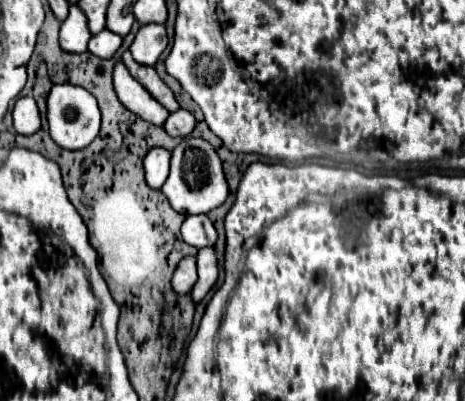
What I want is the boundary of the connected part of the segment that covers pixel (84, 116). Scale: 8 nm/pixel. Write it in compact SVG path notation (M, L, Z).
M72 84L52 86L48 100L46 100L46 118L48 118L50 136L54 138L54 142L58 146L62 146L66 150L86 148L100 132L98 102L88 90L84 90L80 86L72 86Z

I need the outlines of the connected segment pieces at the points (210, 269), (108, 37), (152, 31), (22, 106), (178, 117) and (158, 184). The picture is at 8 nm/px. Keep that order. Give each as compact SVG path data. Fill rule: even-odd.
M214 248L198 250L196 264L198 264L198 282L190 290L190 298L194 300L194 304L198 304L218 280L218 264L216 264Z
M102 30L100 34L90 38L88 50L98 58L112 58L112 54L120 48L120 44L122 44L120 36L114 36L114 32L110 30Z
M146 24L138 30L138 34L130 46L130 52L138 64L154 66L166 46L168 46L166 28L162 24Z
M32 96L18 98L12 110L12 118L18 134L34 134L40 128L40 114L36 108L36 100Z
M176 110L166 118L164 128L166 128L168 136L186 138L194 130L194 124L196 124L196 120L188 110Z
M154 148L144 156L142 164L144 164L144 174L146 174L146 184L154 190L160 190L168 176L170 152L164 148Z

